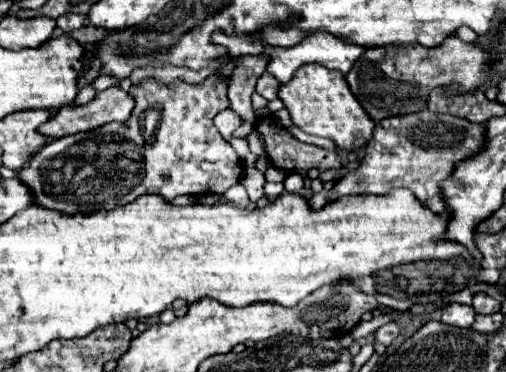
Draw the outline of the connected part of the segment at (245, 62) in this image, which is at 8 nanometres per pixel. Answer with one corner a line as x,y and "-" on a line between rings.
241,56
235,58
237,68
233,72
233,78
229,80
229,108
239,114
243,122
255,120
255,110
251,106
251,94
255,90
255,82
265,72
267,56

